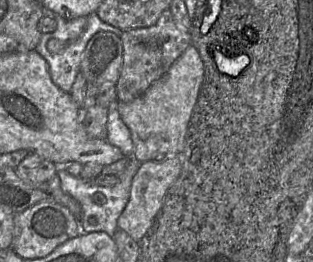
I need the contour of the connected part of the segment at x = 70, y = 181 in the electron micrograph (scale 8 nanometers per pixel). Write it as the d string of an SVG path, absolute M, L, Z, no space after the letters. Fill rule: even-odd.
M124 157L115 163L104 166L100 175L119 176L117 184L111 187L95 185L90 179L81 179L68 173L64 167L58 167L61 190L77 200L81 205L81 217L78 222L82 232L105 232L113 238L117 228L117 220L127 205L134 175L139 169L140 162L132 157ZM95 217L96 223L90 224L89 218Z

